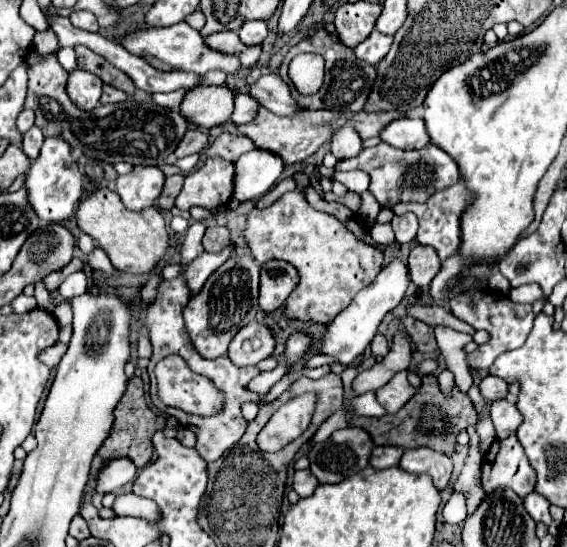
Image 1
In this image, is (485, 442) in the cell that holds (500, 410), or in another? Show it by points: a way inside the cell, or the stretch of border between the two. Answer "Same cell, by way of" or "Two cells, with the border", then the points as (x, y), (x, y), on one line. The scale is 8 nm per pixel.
Two cells, with the border (491, 402), (490, 416), (496, 431), (496, 438)

